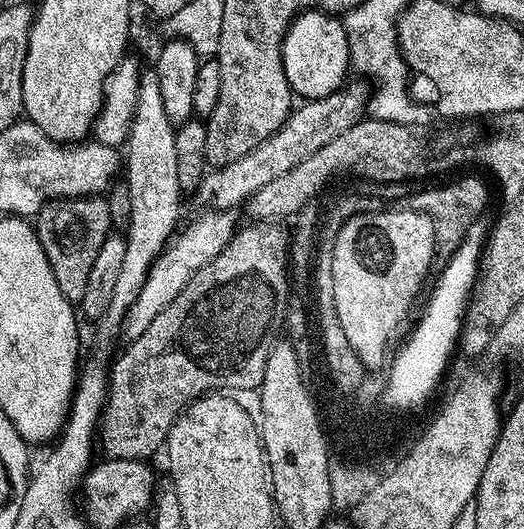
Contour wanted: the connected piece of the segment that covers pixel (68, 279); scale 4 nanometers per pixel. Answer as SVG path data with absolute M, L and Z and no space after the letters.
M105 198L52 199L38 212L36 230L44 249L44 257L48 257L48 265L52 265L56 285L60 285L60 293L64 293L64 297L71 303L81 304L88 289L88 273L92 269L92 261L96 261L96 252L112 231Z

